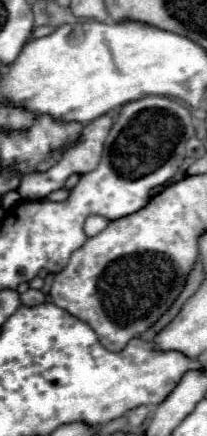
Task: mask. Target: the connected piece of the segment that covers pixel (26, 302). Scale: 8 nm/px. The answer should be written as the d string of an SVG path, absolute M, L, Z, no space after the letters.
M28 289L24 293L20 293L20 301L24 307L34 307L34 305L42 305L44 303L44 293L36 291L36 289Z

